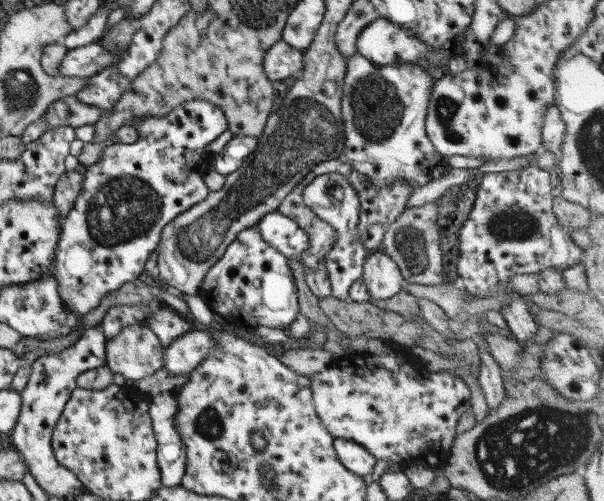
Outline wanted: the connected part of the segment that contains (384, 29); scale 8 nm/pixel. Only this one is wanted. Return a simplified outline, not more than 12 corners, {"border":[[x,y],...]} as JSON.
{"border":[[382,18],[356,49],[376,66],[421,63],[432,51]]}

